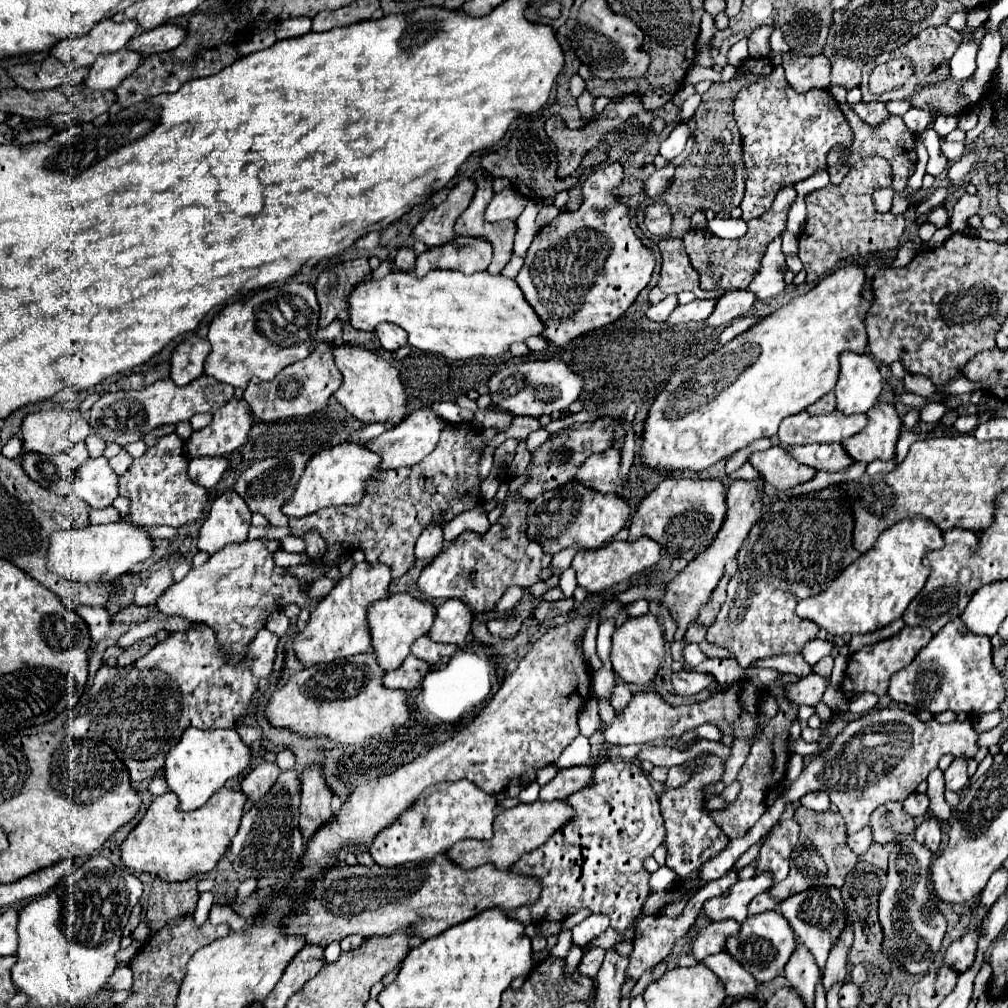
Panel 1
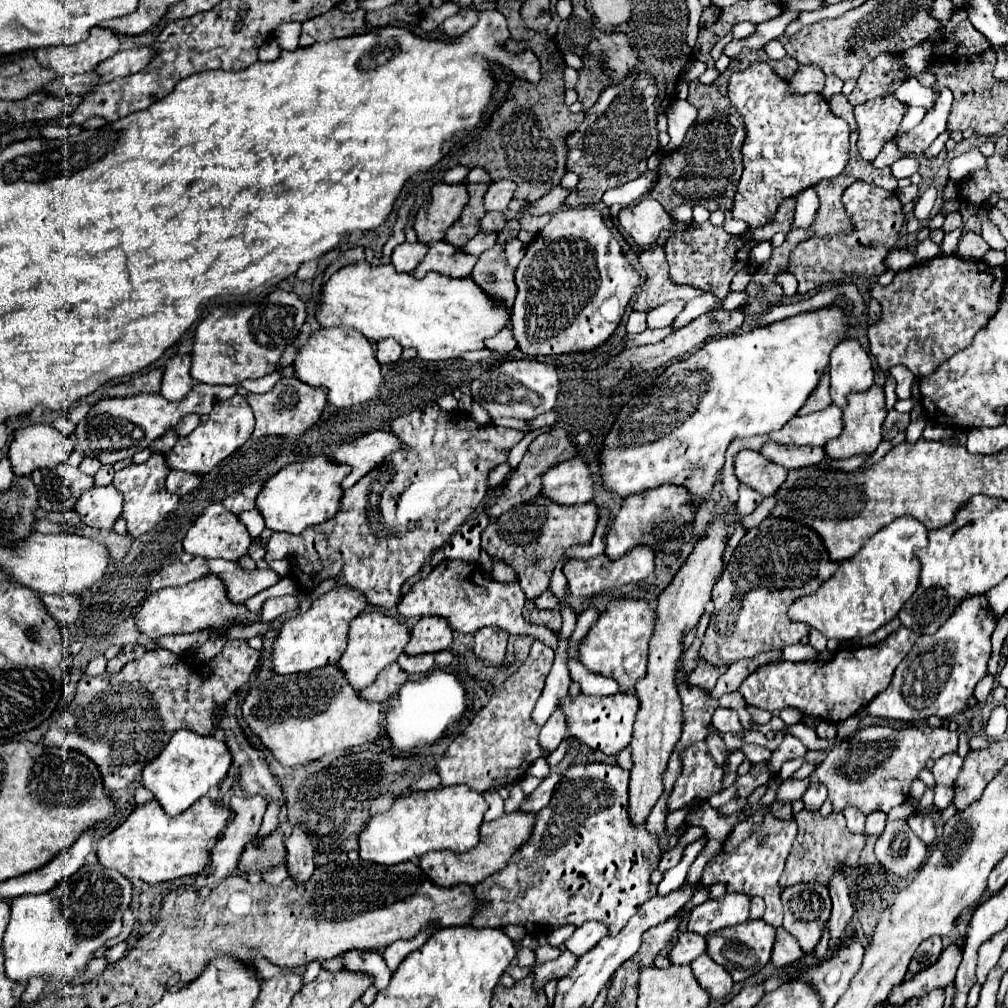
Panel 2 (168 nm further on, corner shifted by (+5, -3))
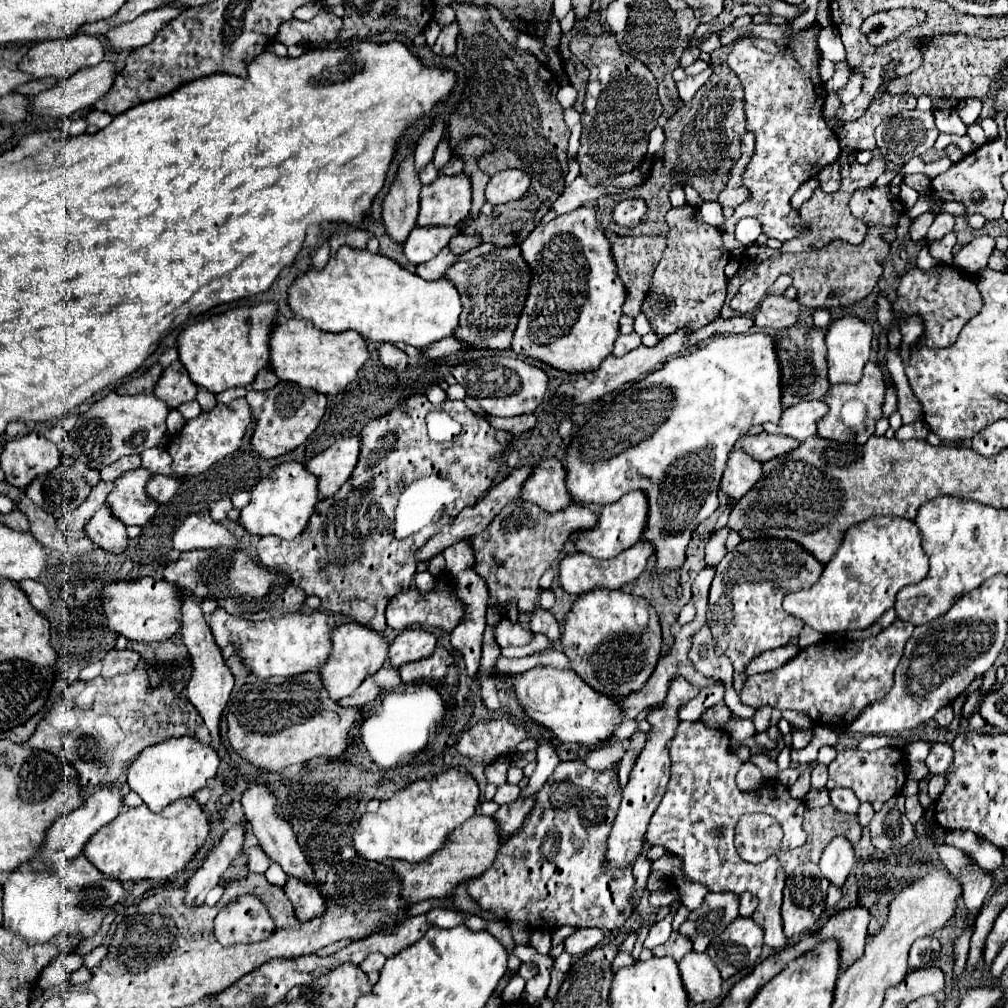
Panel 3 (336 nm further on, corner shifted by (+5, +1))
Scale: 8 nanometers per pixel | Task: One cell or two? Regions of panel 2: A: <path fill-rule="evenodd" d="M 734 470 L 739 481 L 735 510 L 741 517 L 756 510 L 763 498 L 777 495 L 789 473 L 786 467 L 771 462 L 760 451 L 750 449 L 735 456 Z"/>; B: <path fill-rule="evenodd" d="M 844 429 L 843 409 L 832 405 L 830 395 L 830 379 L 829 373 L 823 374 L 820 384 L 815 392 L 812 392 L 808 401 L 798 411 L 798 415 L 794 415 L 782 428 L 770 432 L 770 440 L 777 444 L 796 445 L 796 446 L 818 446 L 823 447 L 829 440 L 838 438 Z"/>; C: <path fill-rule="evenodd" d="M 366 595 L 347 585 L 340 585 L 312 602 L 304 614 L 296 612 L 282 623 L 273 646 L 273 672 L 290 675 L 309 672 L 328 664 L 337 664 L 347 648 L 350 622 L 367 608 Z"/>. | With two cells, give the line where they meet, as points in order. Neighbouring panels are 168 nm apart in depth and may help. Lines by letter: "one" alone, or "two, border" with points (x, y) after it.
A: two, border (739, 483), (747, 484), (764, 497)
B: two, border (831, 405), (805, 415), (798, 415)
C: one

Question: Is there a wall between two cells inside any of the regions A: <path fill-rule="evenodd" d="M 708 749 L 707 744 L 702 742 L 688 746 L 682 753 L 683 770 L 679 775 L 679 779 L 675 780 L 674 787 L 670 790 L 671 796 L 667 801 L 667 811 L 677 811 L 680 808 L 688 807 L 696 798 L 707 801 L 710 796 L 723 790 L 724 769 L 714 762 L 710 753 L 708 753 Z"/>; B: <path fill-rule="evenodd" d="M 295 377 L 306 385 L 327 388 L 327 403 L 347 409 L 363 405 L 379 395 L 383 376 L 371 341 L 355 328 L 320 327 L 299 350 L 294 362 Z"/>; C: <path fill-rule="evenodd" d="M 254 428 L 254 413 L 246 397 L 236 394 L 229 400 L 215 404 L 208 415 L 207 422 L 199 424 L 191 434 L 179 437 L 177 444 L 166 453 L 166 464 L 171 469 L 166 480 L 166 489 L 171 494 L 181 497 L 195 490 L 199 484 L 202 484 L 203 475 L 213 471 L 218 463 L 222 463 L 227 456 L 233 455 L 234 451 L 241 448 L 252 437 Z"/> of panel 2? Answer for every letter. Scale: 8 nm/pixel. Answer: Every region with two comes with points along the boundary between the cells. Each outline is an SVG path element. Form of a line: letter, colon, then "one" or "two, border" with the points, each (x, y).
A: one
B: one
C: two, border (171, 471), (185, 470), (193, 474), (202, 475)

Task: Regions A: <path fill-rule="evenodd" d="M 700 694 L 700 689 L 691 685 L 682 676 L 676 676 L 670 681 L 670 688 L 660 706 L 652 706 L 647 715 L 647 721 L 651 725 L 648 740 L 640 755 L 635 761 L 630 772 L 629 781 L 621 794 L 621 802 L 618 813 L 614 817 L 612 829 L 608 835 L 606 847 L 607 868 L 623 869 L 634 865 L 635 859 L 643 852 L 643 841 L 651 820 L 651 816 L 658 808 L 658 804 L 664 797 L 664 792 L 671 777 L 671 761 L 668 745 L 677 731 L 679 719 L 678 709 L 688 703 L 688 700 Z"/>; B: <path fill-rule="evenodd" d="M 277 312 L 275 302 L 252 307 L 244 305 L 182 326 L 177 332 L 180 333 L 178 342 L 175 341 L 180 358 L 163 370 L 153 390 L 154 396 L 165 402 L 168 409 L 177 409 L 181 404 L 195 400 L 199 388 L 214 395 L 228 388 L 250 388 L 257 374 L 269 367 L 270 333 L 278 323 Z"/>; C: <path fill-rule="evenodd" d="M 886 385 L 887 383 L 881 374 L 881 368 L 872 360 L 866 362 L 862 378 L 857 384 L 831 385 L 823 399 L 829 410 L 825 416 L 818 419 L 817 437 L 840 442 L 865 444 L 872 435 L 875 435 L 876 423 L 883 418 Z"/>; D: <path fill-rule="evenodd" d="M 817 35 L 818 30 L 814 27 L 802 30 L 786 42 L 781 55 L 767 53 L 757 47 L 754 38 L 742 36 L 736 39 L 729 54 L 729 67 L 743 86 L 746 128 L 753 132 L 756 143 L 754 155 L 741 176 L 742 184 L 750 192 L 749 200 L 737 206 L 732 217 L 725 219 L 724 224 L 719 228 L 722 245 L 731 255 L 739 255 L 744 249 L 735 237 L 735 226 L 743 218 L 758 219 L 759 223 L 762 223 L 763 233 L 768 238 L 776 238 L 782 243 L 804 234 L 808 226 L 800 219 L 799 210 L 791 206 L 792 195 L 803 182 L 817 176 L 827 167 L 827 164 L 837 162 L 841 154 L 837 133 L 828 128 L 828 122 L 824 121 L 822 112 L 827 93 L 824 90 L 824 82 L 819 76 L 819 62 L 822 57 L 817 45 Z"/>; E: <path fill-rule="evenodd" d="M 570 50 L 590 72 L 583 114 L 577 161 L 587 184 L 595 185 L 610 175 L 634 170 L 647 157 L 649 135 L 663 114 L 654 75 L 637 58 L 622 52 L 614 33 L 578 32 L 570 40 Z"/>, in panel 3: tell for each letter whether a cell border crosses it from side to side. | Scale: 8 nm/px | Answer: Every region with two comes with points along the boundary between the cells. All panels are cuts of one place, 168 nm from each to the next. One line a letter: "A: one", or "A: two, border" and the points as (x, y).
A: one
B: two, border (179, 358), (188, 376), (199, 387)
C: one
D: one
E: one

